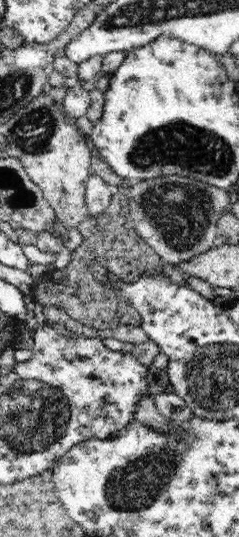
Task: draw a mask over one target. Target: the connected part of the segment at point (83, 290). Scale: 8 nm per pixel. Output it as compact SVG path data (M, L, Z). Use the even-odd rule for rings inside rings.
M120 192L111 197L111 204L99 215L89 215L78 226L82 244L74 251L72 261L65 269L49 269L33 287L32 298L43 307L62 303L62 309L78 323L95 330L114 329L116 326L140 326L141 315L122 301L113 290L98 283L92 274L92 262L97 261L115 276L137 280L140 276L164 276L162 259L139 237L129 216L128 195Z

